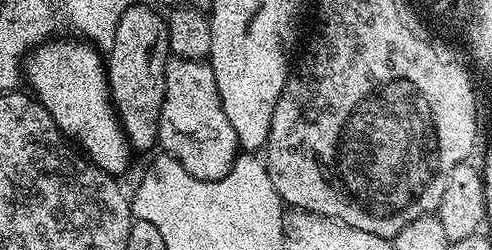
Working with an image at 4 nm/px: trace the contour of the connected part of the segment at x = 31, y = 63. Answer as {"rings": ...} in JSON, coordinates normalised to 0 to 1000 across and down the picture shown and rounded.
{"rings":[[[159,148],[130,156],[136,156],[130,172],[112,172],[120,164],[83,172],[59,208],[45,276],[51,332],[65,348],[61,360],[69,392],[79,400],[85,428],[100,452],[100,468],[108,468],[116,516],[124,516],[124,532],[134,540],[175,632],[197,656],[213,692],[236,708],[248,704],[248,684],[266,652],[270,596],[242,500],[234,424],[226,416],[226,360],[217,336],[211,224],[187,176]]]}

